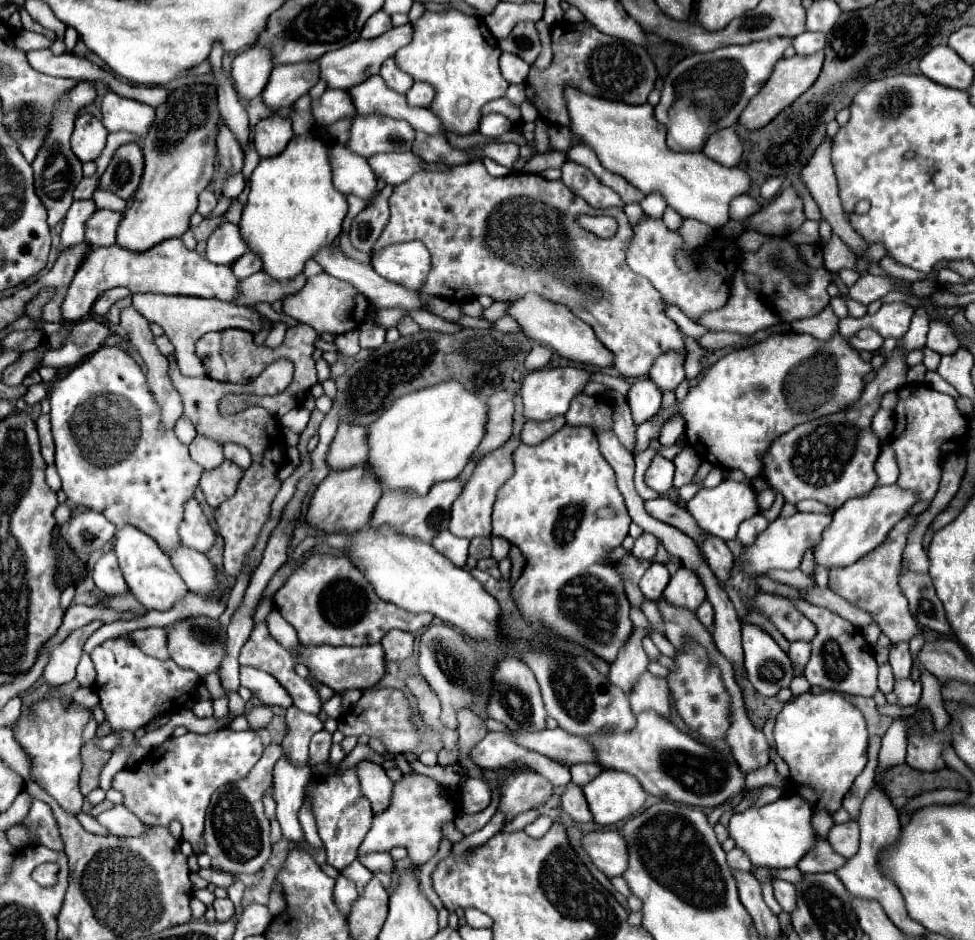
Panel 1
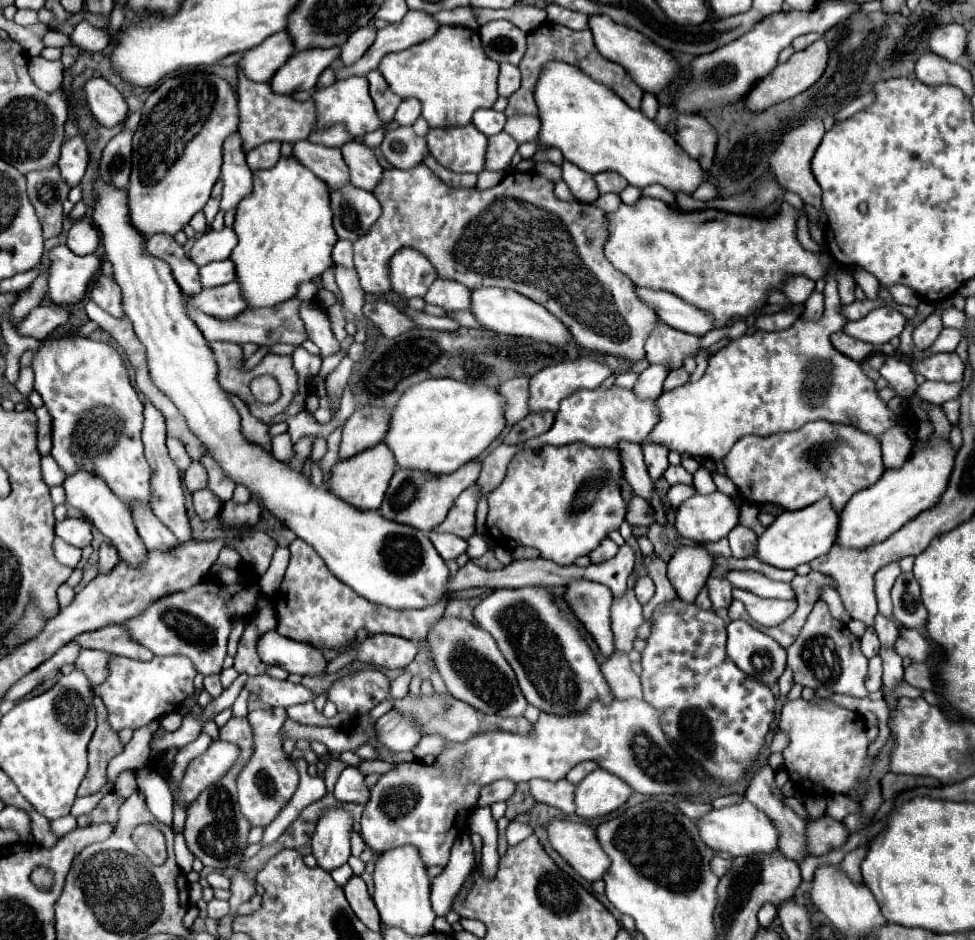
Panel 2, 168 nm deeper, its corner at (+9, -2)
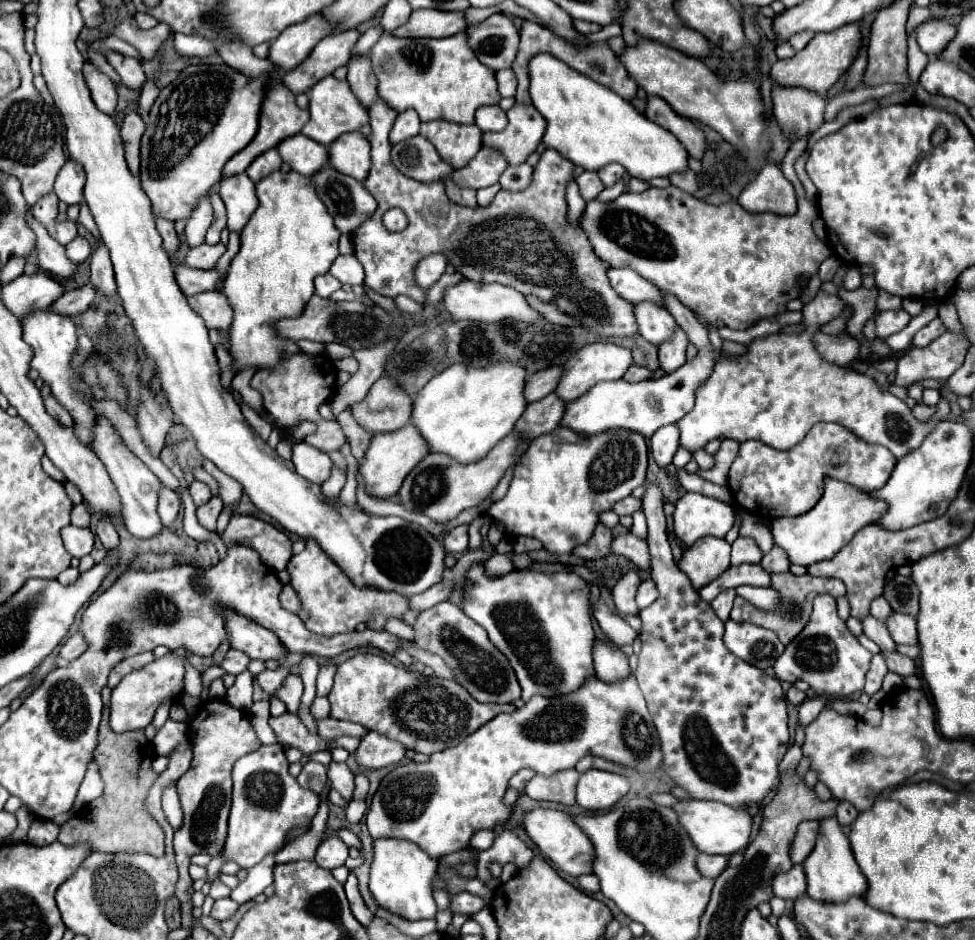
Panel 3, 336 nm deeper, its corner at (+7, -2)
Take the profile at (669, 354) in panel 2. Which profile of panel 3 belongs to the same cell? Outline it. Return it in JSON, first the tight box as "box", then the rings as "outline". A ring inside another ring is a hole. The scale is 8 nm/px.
{"box":[635,302,679,346],"outline":[[[651,302],[637,304],[635,316],[637,316],[637,324],[639,324],[639,334],[653,346],[661,346],[679,328],[667,310],[659,308]]]}

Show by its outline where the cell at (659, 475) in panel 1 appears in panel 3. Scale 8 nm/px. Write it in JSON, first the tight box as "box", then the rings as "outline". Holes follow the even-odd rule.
{"box":[651,424,679,468],"outline":[[[675,424],[659,428],[651,438],[651,454],[657,466],[661,468],[671,464],[671,458],[677,452],[677,448],[679,448],[679,430]]]}

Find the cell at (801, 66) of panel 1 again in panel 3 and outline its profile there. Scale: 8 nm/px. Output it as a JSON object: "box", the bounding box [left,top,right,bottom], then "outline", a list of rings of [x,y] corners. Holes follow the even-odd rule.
{"box":[769,24,861,94],"outline":[[[847,24],[833,32],[815,34],[815,38],[807,44],[807,48],[797,52],[793,58],[777,60],[771,66],[769,78],[773,84],[781,84],[783,88],[809,88],[811,92],[825,94],[837,82],[837,78],[851,66],[851,60],[857,54],[859,44],[861,44],[859,24]]]}

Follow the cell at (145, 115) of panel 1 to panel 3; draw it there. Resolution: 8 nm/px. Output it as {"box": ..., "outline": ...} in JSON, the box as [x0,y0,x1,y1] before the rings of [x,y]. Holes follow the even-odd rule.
{"box":[83,62,119,114],"outline":[[[91,62],[83,66],[83,74],[85,74],[85,82],[91,90],[91,98],[95,106],[105,114],[115,114],[117,100],[119,100],[115,84],[105,74],[101,74]]]}

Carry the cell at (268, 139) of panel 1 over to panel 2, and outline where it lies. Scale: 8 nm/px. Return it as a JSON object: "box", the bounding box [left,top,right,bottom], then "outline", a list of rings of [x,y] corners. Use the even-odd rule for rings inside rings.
{"box":[247,142,281,170],"outline":[[[267,142],[259,148],[253,148],[249,154],[247,154],[247,164],[251,170],[267,170],[267,168],[273,168],[279,160],[279,148],[281,144],[279,142]]]}

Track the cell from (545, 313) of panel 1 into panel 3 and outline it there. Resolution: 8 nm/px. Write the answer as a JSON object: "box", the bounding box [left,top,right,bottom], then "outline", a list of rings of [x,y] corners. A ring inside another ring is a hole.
{"box":[443,280,543,324],"outline":[[[461,280],[459,284],[449,286],[445,290],[443,306],[453,316],[453,320],[473,320],[473,322],[485,322],[485,324],[495,324],[501,320],[537,324],[537,320],[543,320],[543,316],[535,308],[531,308],[531,304],[525,300],[521,292],[501,284],[479,284],[471,280]]]}

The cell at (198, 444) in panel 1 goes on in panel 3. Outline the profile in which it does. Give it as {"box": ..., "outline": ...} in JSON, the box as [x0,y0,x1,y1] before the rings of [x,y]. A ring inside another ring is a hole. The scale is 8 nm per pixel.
{"box":[189,480,211,506],"outline":[[[197,480],[191,482],[189,492],[191,492],[191,496],[193,496],[195,506],[201,506],[201,504],[205,504],[205,502],[211,498],[211,490],[209,490],[209,486],[207,486],[205,482],[197,482]]]}

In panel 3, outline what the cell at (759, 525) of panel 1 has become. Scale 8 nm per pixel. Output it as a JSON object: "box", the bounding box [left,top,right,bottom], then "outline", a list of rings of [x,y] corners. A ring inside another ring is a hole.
{"box":[731,536,763,564],"outline":[[[739,536],[735,542],[733,542],[733,550],[731,550],[731,564],[743,564],[743,562],[749,562],[749,564],[759,564],[763,558],[759,546],[755,544],[753,538],[745,538],[745,536]]]}

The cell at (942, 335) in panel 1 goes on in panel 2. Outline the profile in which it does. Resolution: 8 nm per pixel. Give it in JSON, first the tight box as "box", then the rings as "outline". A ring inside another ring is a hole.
{"box":[913,302,951,350],"outline":[[[949,302],[937,304],[935,312],[915,328],[915,332],[913,332],[913,342],[915,342],[915,348],[917,348],[917,350],[927,350],[927,348],[937,340],[937,336],[939,336],[941,330],[943,330],[941,318],[939,318],[939,310],[949,308],[949,306],[951,306]]]}

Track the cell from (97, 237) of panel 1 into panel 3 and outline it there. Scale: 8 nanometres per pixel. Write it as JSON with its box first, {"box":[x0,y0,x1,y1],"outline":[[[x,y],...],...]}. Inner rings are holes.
{"box":[67,236,91,264],"outline":[[[77,236],[75,240],[71,240],[71,242],[67,244],[67,256],[69,256],[75,264],[81,264],[83,260],[87,260],[89,254],[91,254],[91,244],[89,244],[85,238],[81,238],[81,236]]]}

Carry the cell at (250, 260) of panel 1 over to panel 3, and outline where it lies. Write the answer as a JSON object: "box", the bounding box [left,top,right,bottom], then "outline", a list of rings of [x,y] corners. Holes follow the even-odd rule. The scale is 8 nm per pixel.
{"box":[175,264,225,296],"outline":[[[183,264],[175,266],[175,278],[185,296],[217,290],[217,286],[221,286],[225,282],[225,274],[221,274],[217,268],[195,270],[195,268],[189,268]]]}

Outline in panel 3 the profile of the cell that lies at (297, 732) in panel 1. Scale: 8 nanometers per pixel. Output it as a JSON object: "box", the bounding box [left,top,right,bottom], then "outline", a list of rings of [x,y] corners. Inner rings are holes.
{"box":[223,744,319,868],"outline":[[[279,744],[257,748],[255,752],[239,758],[233,766],[233,806],[223,858],[237,862],[241,868],[255,866],[265,858],[265,854],[283,848],[289,828],[309,824],[317,806],[319,796],[301,788],[289,774],[289,764]]]}

